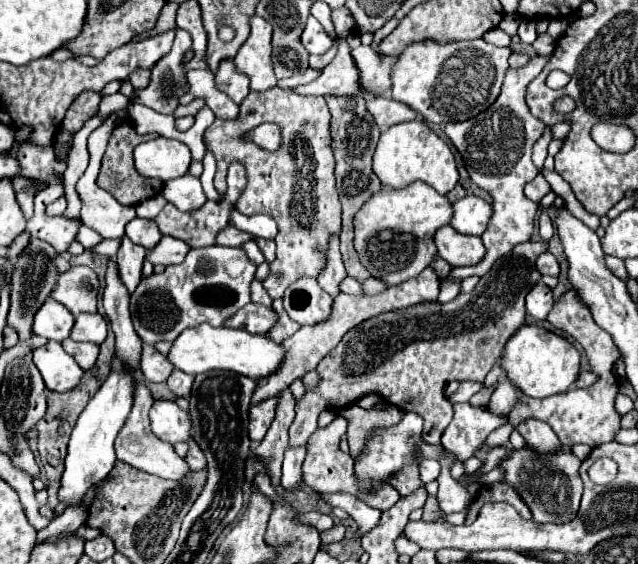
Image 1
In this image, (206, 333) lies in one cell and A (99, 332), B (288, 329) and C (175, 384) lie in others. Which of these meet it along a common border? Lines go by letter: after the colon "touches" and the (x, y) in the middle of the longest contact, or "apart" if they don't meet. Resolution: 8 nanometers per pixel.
A: apart
B: touches (271, 340)
C: touches (183, 371)

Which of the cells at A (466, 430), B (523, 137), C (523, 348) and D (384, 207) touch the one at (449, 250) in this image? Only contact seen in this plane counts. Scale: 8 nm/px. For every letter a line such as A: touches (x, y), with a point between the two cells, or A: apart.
A: apart
B: touches (482, 257)
C: apart
D: touches (434, 241)

